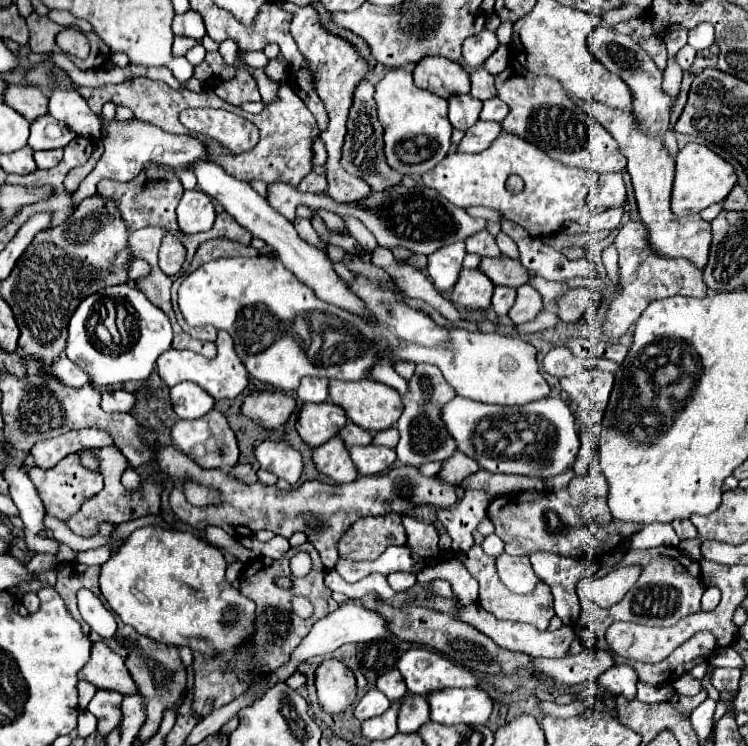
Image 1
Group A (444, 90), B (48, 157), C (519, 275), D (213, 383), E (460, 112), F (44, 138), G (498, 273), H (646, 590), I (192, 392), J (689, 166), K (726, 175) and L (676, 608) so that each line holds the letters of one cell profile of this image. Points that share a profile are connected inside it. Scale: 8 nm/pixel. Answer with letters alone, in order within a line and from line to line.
A
B
C G
D
E
F
H L
I
J K

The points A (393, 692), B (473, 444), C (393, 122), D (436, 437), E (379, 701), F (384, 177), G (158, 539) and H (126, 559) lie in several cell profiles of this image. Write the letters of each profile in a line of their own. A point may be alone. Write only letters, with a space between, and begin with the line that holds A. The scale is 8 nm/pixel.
A
B
C
D
E
F
G H

